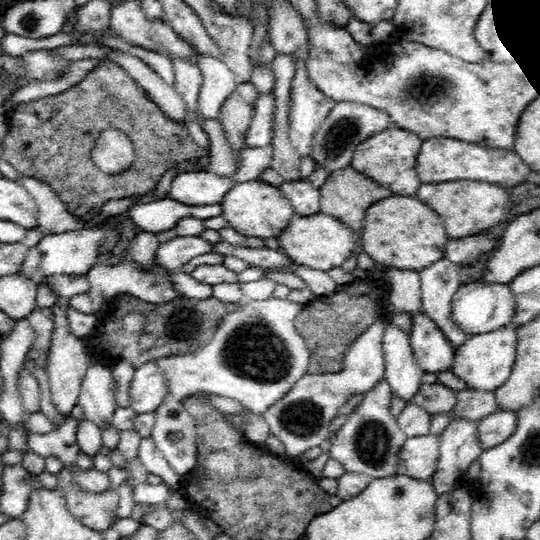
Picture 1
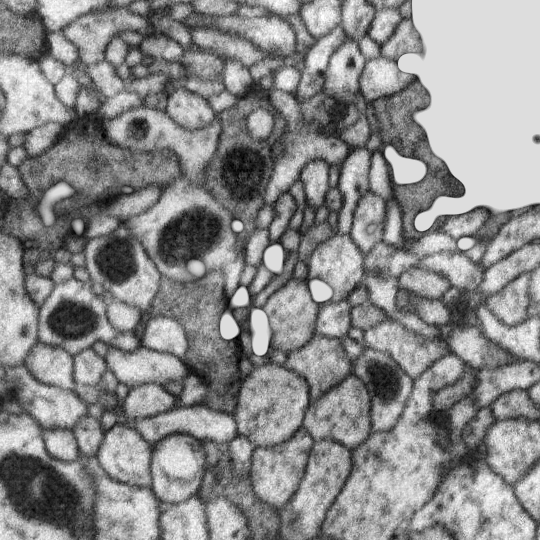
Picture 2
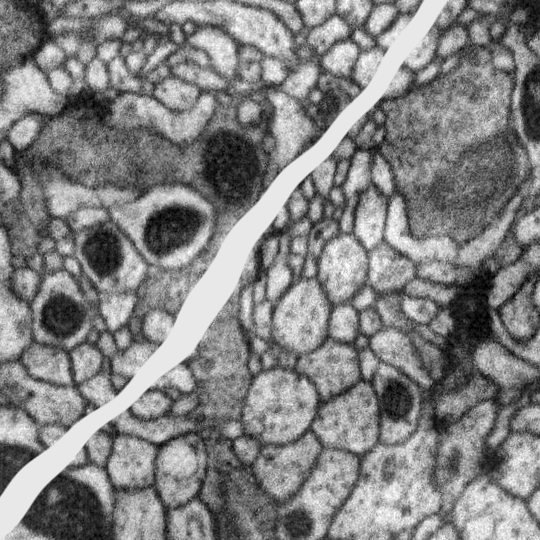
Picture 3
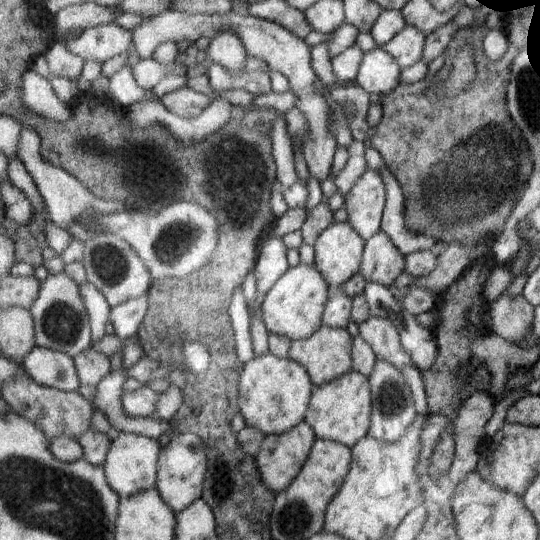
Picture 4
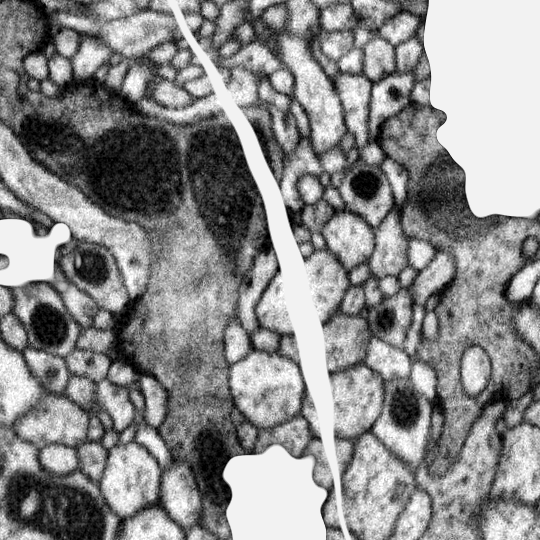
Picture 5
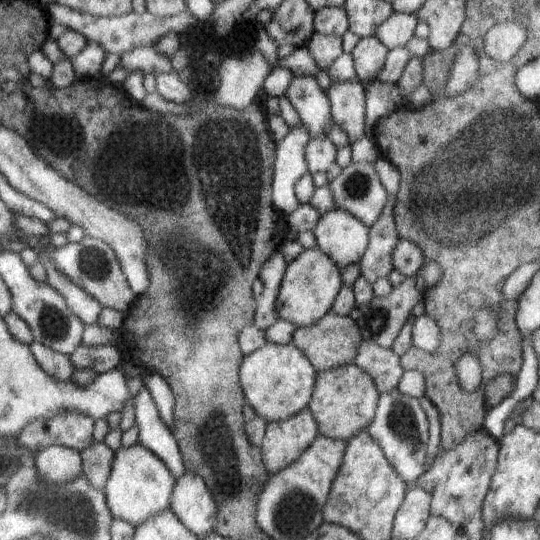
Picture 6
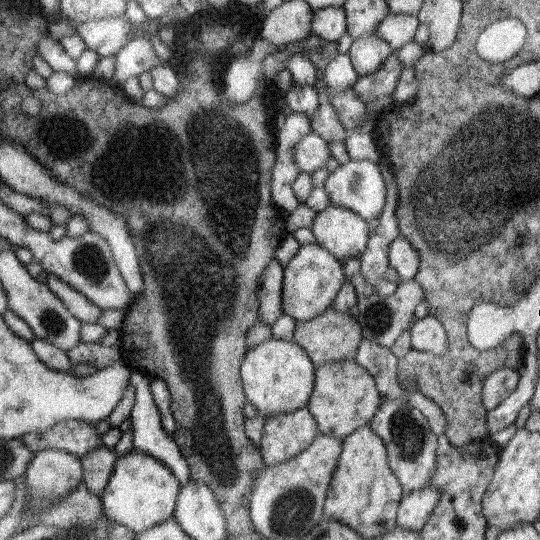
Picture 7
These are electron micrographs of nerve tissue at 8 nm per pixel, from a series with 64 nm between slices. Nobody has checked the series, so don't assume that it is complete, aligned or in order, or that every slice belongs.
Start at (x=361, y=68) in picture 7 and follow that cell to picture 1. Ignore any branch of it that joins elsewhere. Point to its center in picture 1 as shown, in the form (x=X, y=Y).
(x=52, y=213)

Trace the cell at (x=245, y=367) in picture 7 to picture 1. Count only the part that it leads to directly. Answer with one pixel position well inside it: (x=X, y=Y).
(x=400, y=230)

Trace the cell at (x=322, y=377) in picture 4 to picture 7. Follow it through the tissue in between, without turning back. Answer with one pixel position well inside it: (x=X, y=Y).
(x=335, y=337)

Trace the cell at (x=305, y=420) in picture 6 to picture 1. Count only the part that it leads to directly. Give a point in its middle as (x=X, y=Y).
(x=467, y=206)

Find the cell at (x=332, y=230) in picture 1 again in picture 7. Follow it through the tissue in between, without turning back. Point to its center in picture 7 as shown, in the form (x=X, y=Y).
(x=314, y=279)

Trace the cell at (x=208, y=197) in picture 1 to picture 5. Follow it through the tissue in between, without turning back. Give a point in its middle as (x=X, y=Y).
(x=366, y=190)

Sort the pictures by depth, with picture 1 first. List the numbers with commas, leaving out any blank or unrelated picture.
1, 2, 3, 4, 5, 6, 7

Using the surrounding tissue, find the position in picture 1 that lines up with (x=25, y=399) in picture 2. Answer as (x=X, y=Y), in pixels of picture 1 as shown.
(x=463, y=469)

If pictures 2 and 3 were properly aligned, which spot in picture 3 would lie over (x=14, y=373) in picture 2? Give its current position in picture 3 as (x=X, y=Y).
(x=10, y=369)

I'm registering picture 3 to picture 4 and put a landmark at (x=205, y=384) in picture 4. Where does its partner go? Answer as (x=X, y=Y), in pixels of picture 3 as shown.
(x=212, y=390)

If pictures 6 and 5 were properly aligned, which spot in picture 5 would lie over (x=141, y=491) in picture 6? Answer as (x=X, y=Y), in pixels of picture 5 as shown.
(x=135, y=493)

